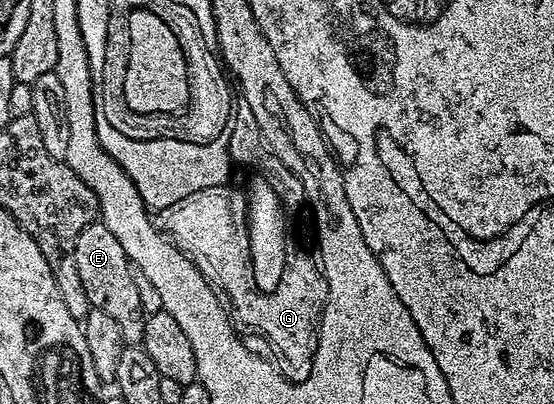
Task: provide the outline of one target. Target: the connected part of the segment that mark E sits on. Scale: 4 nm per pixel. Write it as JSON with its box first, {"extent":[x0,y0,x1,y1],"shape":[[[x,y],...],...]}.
{"extent":[74,222,146,345],"shape":[[[101,222],[80,230],[80,238],[76,238],[74,257],[76,271],[80,273],[80,282],[84,285],[84,294],[88,294],[90,307],[104,310],[104,314],[116,318],[122,339],[127,345],[141,345],[146,316],[140,306],[140,290],[136,290],[135,269],[124,254],[124,246],[120,246],[119,240],[112,235],[112,230],[108,230],[108,226]]]}

